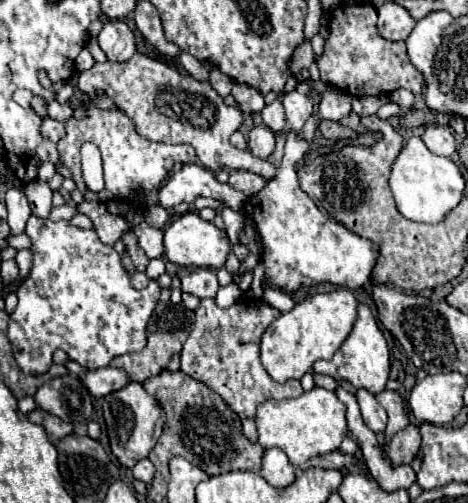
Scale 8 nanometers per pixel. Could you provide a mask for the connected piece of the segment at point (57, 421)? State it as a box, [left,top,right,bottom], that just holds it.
[29,410,73,444]

